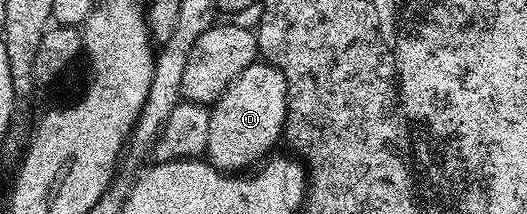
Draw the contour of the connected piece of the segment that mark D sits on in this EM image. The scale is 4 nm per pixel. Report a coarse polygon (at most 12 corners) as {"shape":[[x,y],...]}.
{"shape":[[240,71],[210,109],[206,157],[236,173],[283,136],[286,77]]}

